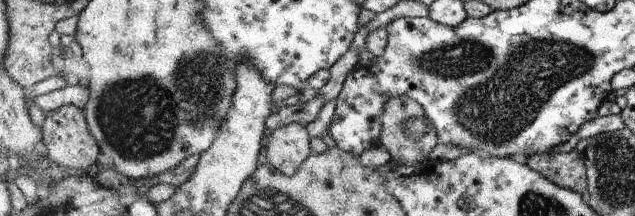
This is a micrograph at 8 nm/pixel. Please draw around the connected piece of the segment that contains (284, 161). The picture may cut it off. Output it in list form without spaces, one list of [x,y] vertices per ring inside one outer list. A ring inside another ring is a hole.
[[[291,123],[267,134],[266,161],[281,174],[294,176],[310,157],[310,136],[306,128]]]

